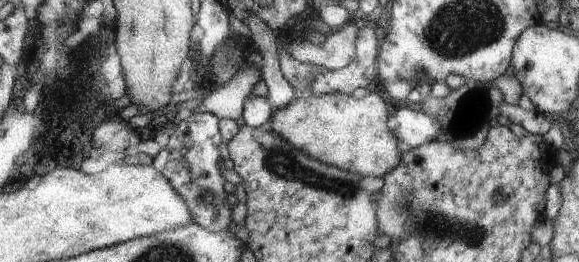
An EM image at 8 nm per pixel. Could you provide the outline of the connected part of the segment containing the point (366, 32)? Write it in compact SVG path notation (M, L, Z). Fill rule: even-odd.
M367 24L367 28L361 27L357 34L357 56L355 60L338 70L322 70L315 74L309 83L309 94L325 95L341 92L351 95L357 88L369 86L375 78L379 77L379 54L381 44L381 32L377 36L375 30L371 30L373 24Z

